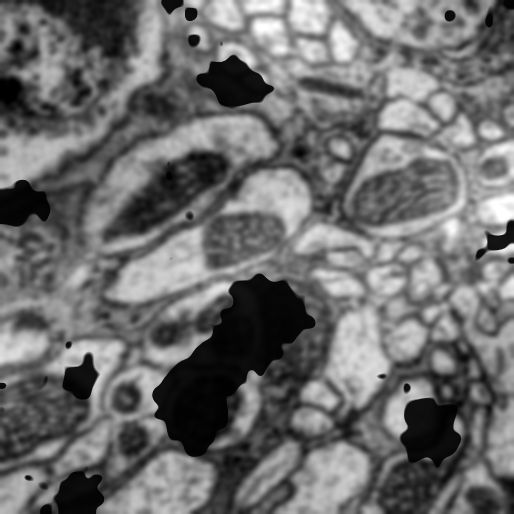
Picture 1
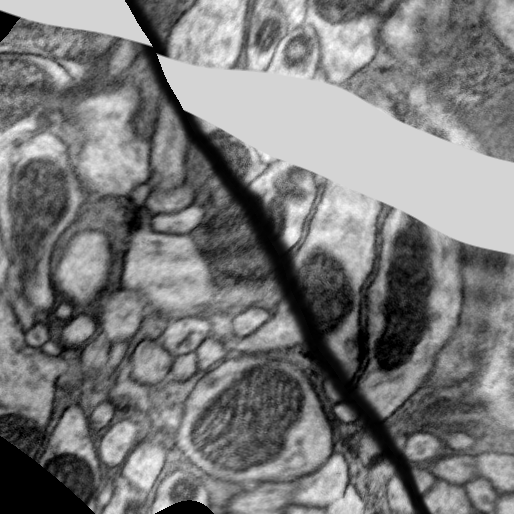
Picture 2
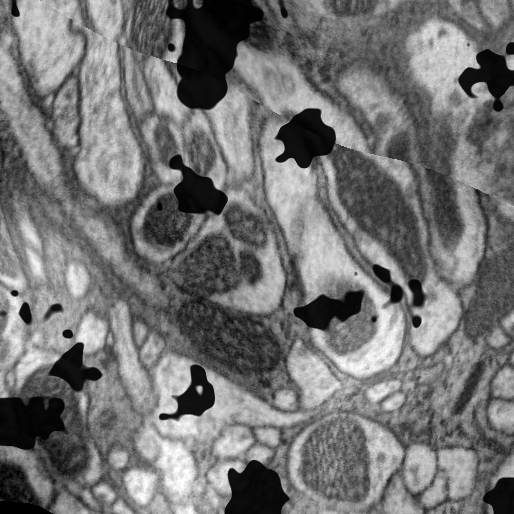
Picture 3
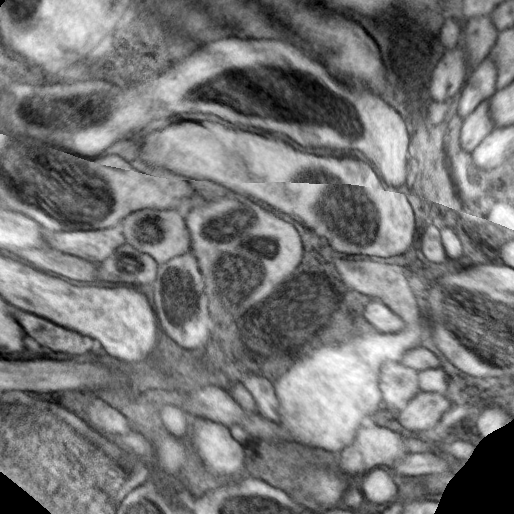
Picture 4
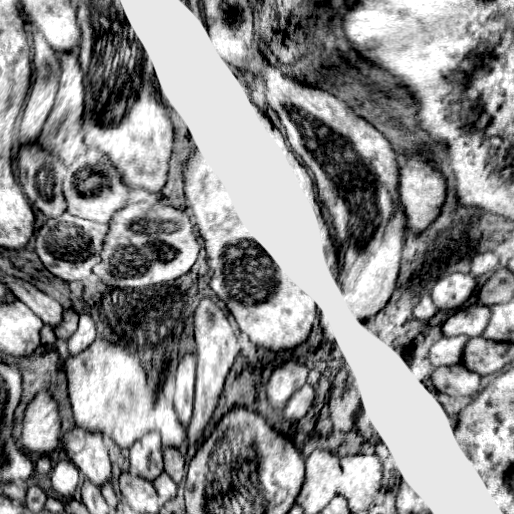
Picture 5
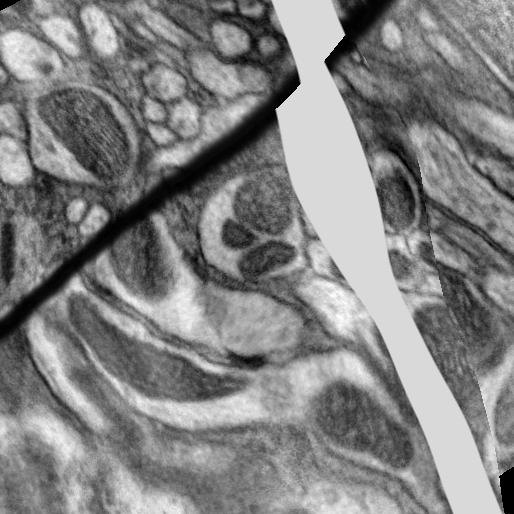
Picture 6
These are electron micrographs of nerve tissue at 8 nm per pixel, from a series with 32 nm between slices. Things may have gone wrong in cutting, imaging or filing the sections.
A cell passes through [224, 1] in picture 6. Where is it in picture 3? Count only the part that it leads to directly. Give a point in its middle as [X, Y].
[121, 509]

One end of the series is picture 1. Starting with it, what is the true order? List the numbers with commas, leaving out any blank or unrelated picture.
1, 2, 5, 4, 6, 3

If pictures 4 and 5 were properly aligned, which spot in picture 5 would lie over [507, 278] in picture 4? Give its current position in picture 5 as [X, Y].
[291, 474]

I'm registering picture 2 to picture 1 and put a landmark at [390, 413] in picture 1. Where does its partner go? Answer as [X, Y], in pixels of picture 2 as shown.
[102, 248]

